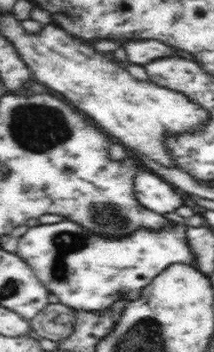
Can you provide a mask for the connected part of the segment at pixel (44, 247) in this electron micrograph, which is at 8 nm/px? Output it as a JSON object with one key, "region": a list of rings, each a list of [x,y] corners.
{"region":[[[174,219],[171,227],[162,227],[153,231],[142,228],[130,234],[130,238],[94,238],[94,232],[86,232],[76,222],[62,220],[52,226],[40,224],[40,226],[28,228],[28,232],[18,238],[16,254],[26,260],[26,264],[34,270],[34,274],[38,276],[38,280],[46,286],[50,294],[59,298],[60,304],[74,310],[100,312],[100,310],[108,310],[120,298],[126,298],[128,294],[146,288],[154,277],[174,263],[184,262],[197,267],[198,261],[194,253],[190,251],[190,245],[186,239],[186,228],[186,225]]]}

